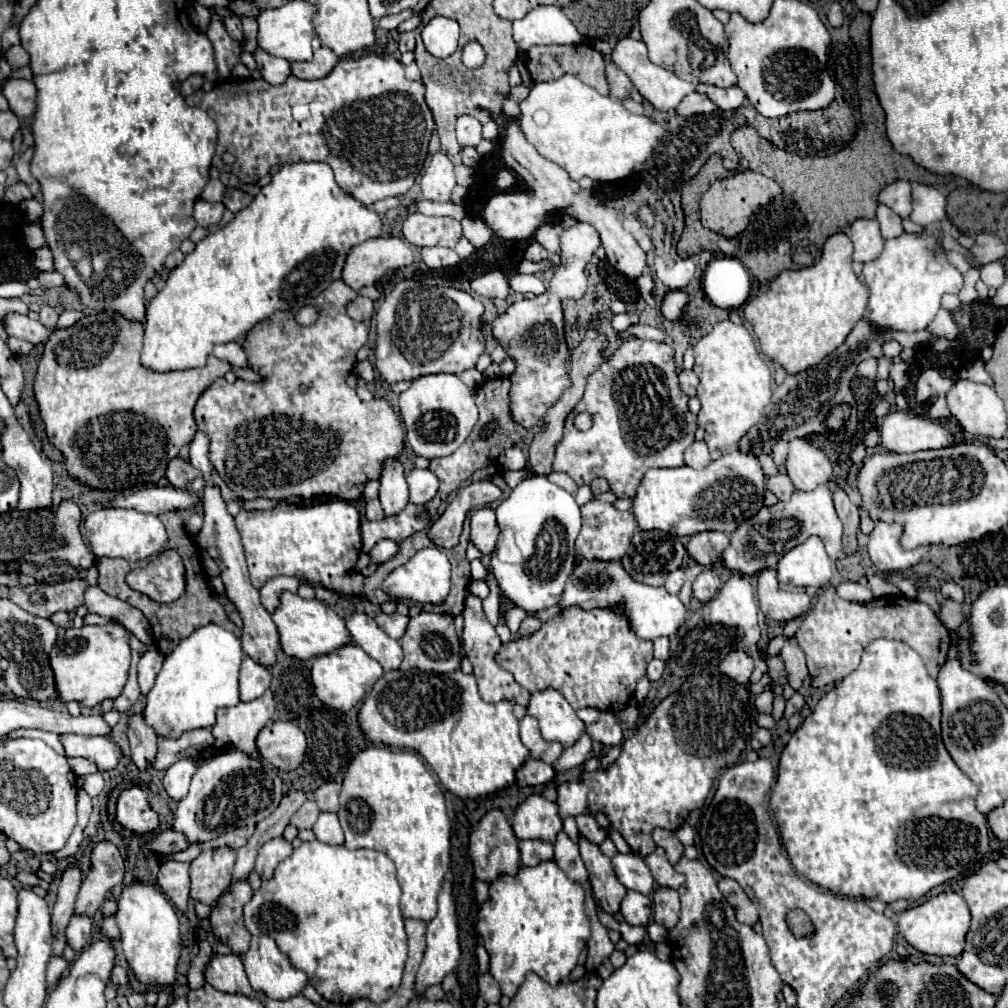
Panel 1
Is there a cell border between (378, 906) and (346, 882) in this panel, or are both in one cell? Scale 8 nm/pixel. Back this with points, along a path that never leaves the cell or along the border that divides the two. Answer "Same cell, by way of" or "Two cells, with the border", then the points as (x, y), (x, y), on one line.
Same cell, by way of (361, 895)

